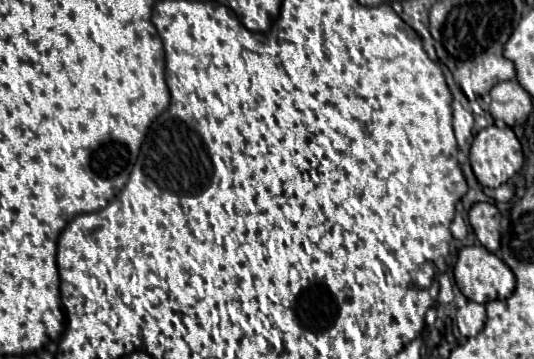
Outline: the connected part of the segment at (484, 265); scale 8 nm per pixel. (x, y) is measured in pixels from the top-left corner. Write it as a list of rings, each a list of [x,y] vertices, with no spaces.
[[[470,245],[462,247],[458,253],[458,261],[454,267],[454,279],[458,289],[466,295],[466,299],[474,303],[488,303],[492,299],[506,299],[514,291],[514,273],[508,269],[508,265],[498,259],[494,253],[484,249],[482,245]]]

